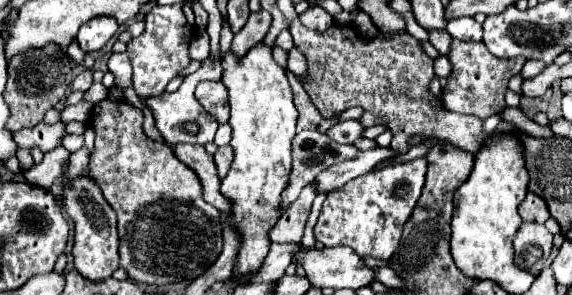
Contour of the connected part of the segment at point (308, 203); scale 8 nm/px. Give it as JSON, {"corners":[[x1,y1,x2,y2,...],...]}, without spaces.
{"corners":[[314,182,308,184,300,196,284,210,282,218,278,220,278,224,270,230,270,238,272,242,300,242,302,234,304,234,304,226,312,208,312,200,316,198,314,194]]}

